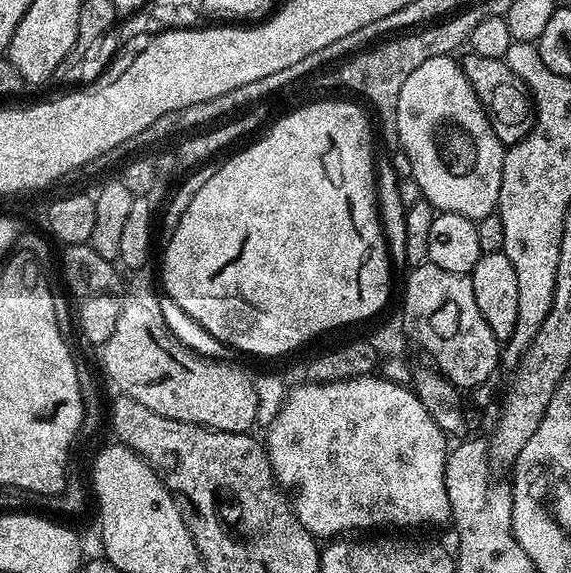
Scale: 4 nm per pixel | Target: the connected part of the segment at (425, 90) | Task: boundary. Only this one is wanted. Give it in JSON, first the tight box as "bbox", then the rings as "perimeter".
{"bbox":[396,54,507,221],"perimeter":[[[452,54],[435,56],[429,61],[424,61],[423,65],[419,66],[415,73],[411,73],[411,77],[408,77],[407,81],[404,82],[402,91],[399,93],[396,142],[399,144],[400,150],[405,151],[407,157],[411,157],[413,179],[418,183],[423,198],[438,212],[450,211],[474,221],[496,212],[497,202],[499,201],[499,185],[503,177],[503,161],[507,148],[505,144],[499,141],[499,137],[495,137],[493,126],[489,124],[489,116],[485,114],[485,108],[482,107],[471,81],[467,81],[460,62]]]}

